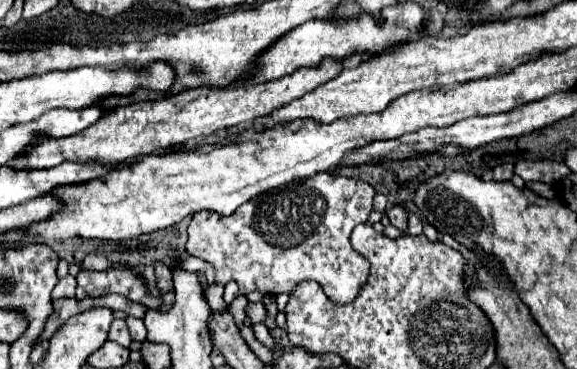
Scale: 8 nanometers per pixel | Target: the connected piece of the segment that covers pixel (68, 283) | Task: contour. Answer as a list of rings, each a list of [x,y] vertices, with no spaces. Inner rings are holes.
[[[67,275],[63,277],[55,289],[53,289],[53,299],[61,299],[61,297],[75,297],[75,277]]]

